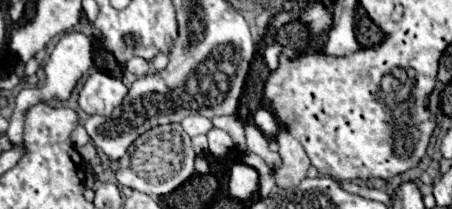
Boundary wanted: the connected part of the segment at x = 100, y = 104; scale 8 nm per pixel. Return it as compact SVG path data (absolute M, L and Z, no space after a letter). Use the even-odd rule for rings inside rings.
M94 72L88 76L78 104L84 112L88 114L100 114L100 116L108 116L126 96L128 88L112 76L106 76L102 72Z

